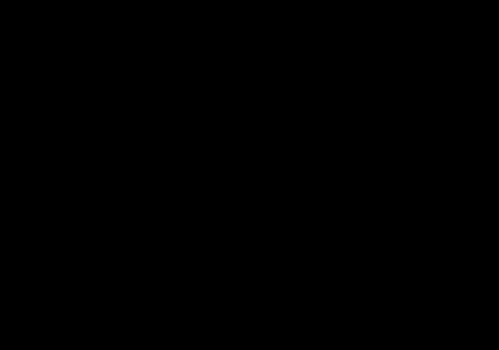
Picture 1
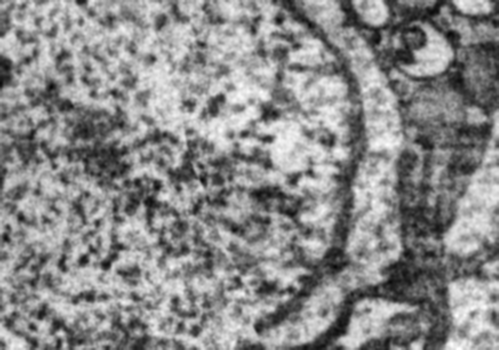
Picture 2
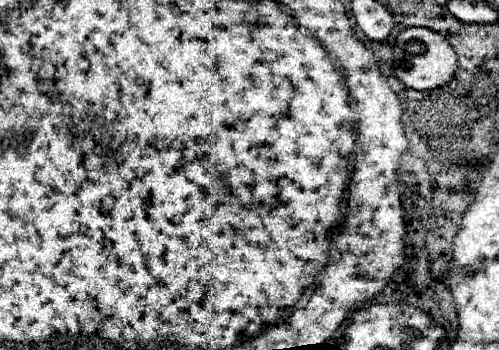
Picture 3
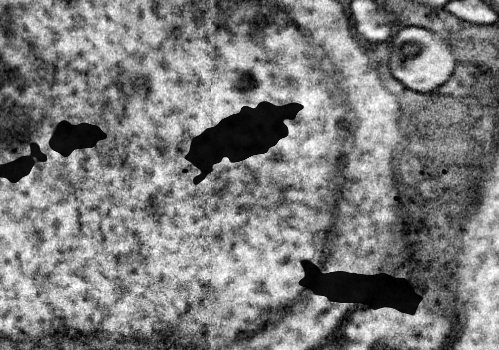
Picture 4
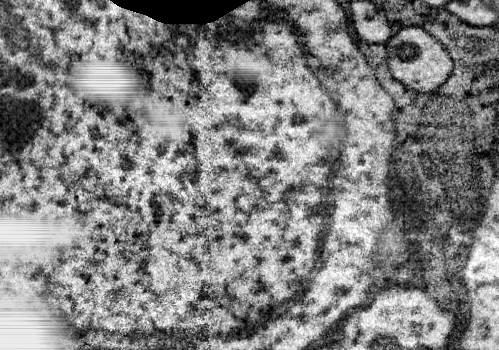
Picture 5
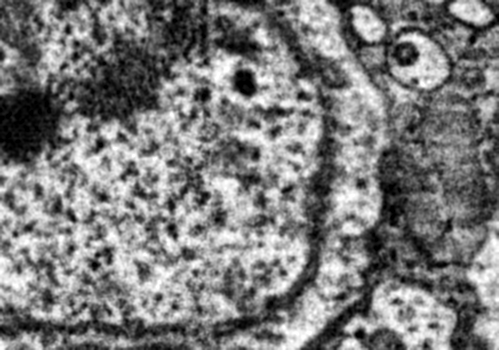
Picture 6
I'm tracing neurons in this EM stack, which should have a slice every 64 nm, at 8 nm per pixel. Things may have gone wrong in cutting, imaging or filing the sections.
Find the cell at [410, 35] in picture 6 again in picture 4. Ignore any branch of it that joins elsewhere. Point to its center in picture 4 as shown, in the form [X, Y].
[420, 60]

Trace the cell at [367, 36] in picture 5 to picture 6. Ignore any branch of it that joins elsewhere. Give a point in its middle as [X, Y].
[369, 28]

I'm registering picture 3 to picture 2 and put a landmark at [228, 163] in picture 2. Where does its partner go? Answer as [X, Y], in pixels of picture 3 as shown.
[232, 172]

